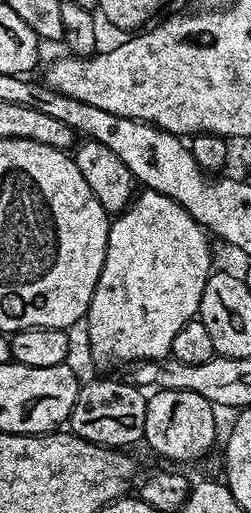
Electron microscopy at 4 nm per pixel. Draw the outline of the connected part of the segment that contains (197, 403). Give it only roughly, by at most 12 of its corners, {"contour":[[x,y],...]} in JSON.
{"contour":[[197,392],[147,398],[144,445],[173,462],[217,438],[214,405]]}

